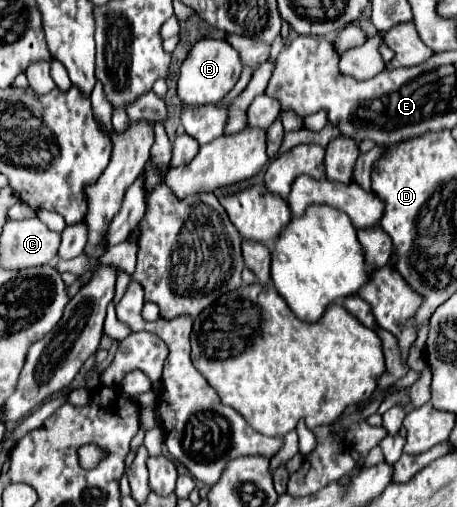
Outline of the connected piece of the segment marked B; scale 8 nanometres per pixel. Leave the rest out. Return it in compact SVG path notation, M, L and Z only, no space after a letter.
M202 39L198 41L186 61L180 67L178 77L178 97L188 105L204 105L204 103L220 103L236 85L242 71L240 55L226 39Z

